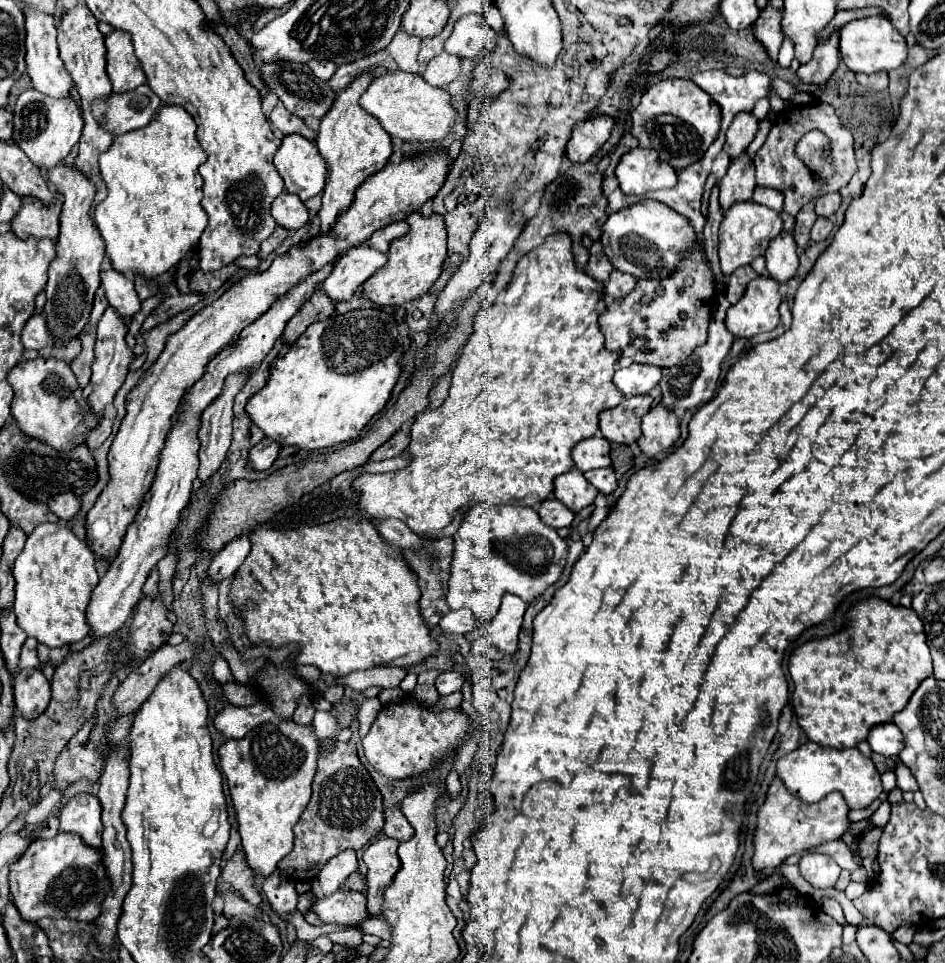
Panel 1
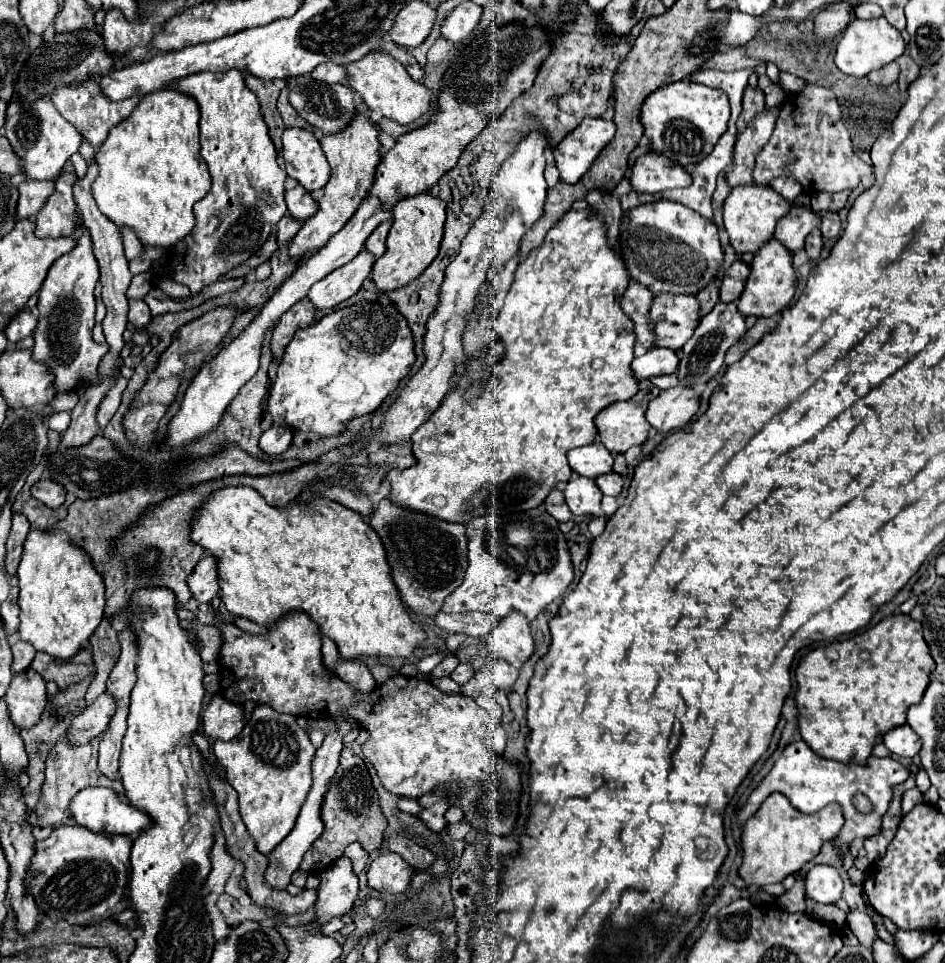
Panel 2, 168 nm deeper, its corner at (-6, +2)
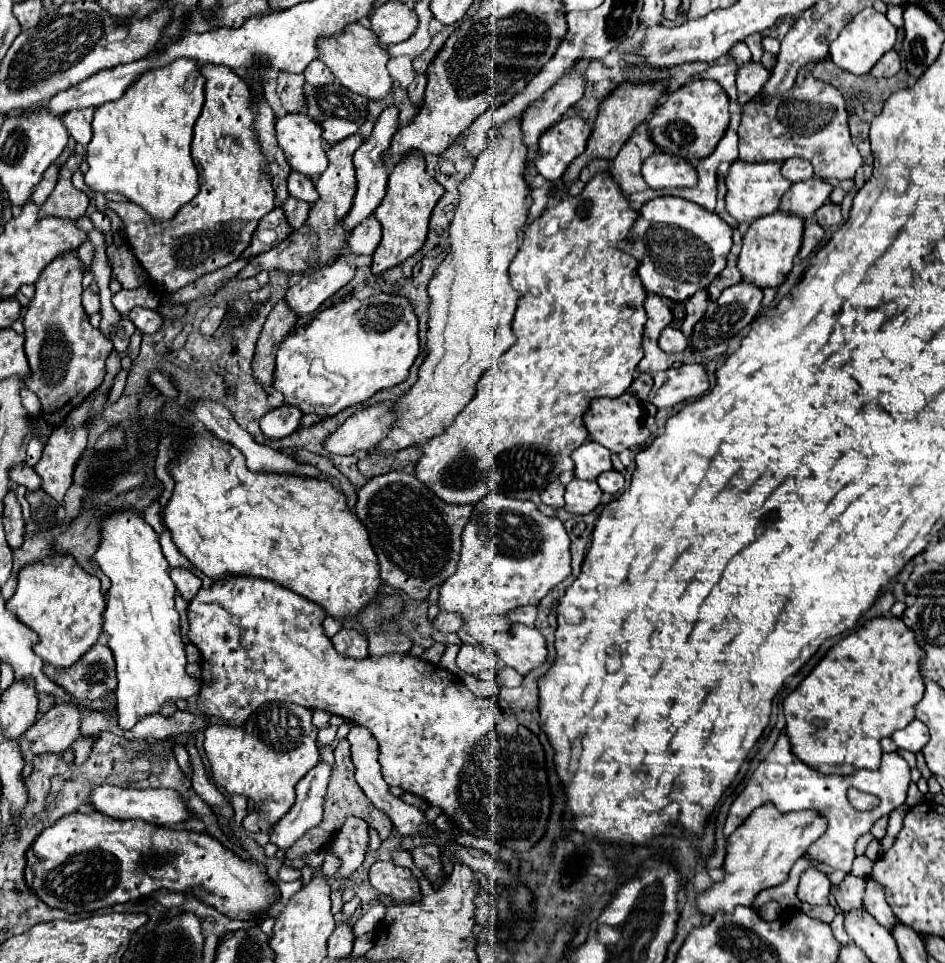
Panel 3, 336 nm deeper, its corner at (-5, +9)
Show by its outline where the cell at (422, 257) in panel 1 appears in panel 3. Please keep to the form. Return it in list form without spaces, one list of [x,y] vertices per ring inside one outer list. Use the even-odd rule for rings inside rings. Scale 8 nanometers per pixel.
[[[409,153],[399,165],[395,165],[389,175],[387,195],[375,211],[375,217],[383,227],[383,239],[373,253],[373,275],[381,275],[383,271],[401,265],[425,245],[429,233],[429,219],[441,195],[443,187],[433,177],[429,177],[429,173],[425,171],[425,161],[419,153]]]

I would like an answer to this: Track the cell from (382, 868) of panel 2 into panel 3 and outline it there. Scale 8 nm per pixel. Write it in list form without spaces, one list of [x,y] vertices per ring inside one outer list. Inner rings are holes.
[[[375,861],[369,869],[369,881],[379,891],[395,901],[419,901],[419,883],[413,873],[393,861]]]

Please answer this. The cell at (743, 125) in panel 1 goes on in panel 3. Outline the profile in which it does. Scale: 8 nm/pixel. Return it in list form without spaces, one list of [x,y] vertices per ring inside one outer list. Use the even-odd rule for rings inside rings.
[[[747,63],[737,71],[737,97],[739,105],[745,107],[765,85],[769,79],[769,71],[761,63]]]

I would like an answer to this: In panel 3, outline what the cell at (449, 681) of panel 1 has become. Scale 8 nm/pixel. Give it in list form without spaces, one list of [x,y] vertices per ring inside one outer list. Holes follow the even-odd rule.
[[[461,645],[459,653],[457,653],[457,667],[463,673],[477,675],[483,669],[489,669],[489,665],[493,665],[493,659],[487,651],[483,651],[483,647],[479,647],[479,645]]]

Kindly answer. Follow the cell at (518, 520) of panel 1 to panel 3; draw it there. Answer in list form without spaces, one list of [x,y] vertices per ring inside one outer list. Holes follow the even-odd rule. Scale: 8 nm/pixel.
[[[489,493],[483,501],[473,507],[473,515],[465,525],[461,535],[461,559],[457,565],[457,573],[449,577],[439,587],[439,609],[461,613],[465,619],[477,619],[487,615],[505,615],[511,609],[533,605],[537,607],[541,599],[563,579],[571,575],[571,555],[569,555],[569,537],[563,523],[557,517],[543,515],[533,501],[515,501],[511,509],[507,509],[501,521],[501,495]]]

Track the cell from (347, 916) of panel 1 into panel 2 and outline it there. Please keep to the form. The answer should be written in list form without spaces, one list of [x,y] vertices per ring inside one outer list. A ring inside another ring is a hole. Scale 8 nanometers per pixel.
[[[340,856],[330,868],[322,874],[316,900],[316,920],[314,924],[322,926],[334,916],[344,916],[352,910],[358,896],[358,876],[352,870],[352,864],[346,856]]]

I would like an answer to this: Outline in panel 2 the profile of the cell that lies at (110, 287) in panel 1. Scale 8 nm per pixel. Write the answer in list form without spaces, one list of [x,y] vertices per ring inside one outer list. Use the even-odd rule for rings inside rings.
[[[130,300],[128,304],[130,304],[128,322],[130,322],[132,326],[142,328],[142,326],[146,326],[146,324],[152,320],[152,316],[150,316],[150,308],[146,306],[146,302],[142,302],[142,300]]]

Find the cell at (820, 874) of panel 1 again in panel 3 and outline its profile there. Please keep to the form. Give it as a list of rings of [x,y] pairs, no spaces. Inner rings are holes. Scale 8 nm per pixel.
[[[815,865],[803,871],[797,889],[797,897],[801,901],[811,905],[829,905],[829,891],[831,891],[831,881],[825,871],[821,871]]]

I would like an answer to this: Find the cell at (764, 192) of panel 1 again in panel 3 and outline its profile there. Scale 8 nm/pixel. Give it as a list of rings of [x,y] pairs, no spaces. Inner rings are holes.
[[[789,159],[783,163],[781,167],[781,175],[791,181],[791,183],[799,183],[799,181],[809,181],[813,179],[813,167],[809,165],[809,161],[801,161],[801,159]]]

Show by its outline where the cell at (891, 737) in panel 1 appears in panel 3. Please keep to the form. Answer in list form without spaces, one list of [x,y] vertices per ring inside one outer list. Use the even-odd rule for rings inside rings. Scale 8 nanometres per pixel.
[[[913,719],[905,729],[895,731],[895,733],[891,735],[891,739],[895,741],[895,745],[897,745],[899,749],[907,749],[907,751],[917,753],[917,751],[923,749],[925,741],[929,741],[929,731],[927,731],[927,727],[925,727],[921,721]]]

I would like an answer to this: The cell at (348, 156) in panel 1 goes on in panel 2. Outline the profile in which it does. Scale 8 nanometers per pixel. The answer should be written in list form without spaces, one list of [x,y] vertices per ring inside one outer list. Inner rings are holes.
[[[356,114],[356,118],[346,130],[324,136],[322,152],[332,168],[332,176],[324,186],[324,196],[318,200],[320,206],[318,212],[302,224],[302,228],[298,230],[298,234],[292,238],[288,246],[288,256],[292,260],[302,260],[306,254],[318,252],[328,242],[328,238],[352,218],[352,214],[356,212],[360,202],[368,196],[374,184],[374,172],[380,162],[378,148],[380,148],[378,128],[374,128],[362,114]]]

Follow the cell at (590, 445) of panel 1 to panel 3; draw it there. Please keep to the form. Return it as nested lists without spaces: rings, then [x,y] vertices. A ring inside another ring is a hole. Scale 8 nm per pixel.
[[[587,441],[571,453],[575,461],[575,477],[595,479],[599,473],[611,469],[611,453],[595,441]]]

